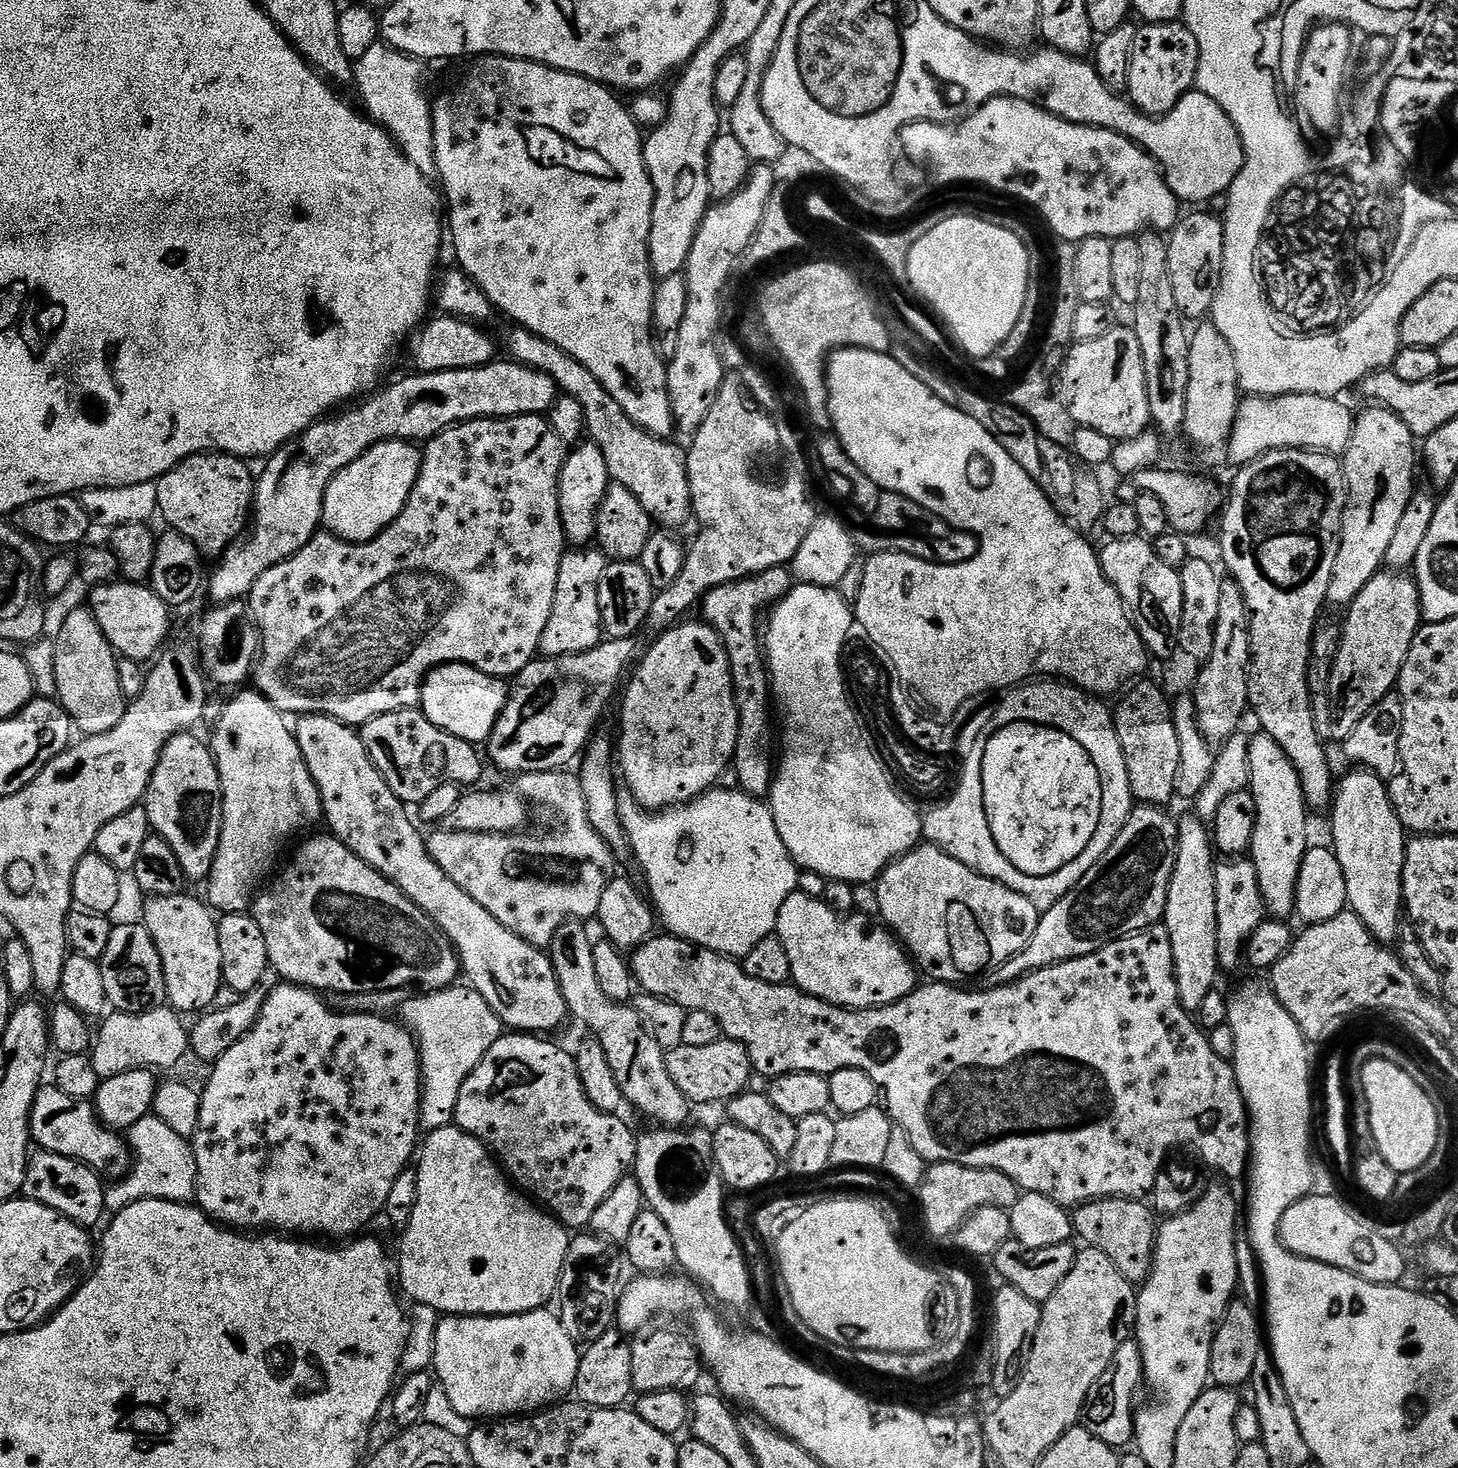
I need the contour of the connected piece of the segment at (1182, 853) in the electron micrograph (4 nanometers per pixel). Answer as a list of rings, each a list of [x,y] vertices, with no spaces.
[[[1196,816],[1179,817],[1176,820],[1174,874],[1170,878],[1162,927],[1168,931],[1170,950],[1174,954],[1180,1001],[1184,1009],[1193,1014],[1199,1013],[1206,994],[1217,987],[1216,972],[1221,971],[1218,962],[1218,918],[1214,903],[1217,863],[1209,825],[1205,821],[1203,824]]]

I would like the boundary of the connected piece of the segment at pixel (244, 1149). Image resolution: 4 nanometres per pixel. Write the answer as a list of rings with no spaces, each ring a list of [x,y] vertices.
[[[280,982],[280,983],[277,983],[277,985],[278,985],[278,986],[277,986],[277,988],[276,988],[276,989],[274,989],[274,990],[273,990],[273,992],[271,992],[271,991],[269,991],[269,992],[268,992],[268,993],[267,993],[267,995],[265,995],[265,997],[264,997],[264,1005],[263,1005],[263,1006],[262,1006],[262,1010],[261,1010],[261,1011],[260,1011],[260,1017],[259,1017],[259,1018],[258,1018],[258,1022],[257,1022],[257,1023],[256,1023],[256,1025],[254,1025],[254,1027],[253,1027],[253,1028],[251,1028],[251,1029],[250,1029],[250,1031],[249,1031],[249,1032],[247,1032],[247,1033],[246,1033],[246,1034],[245,1034],[245,1036],[244,1036],[244,1037],[243,1037],[243,1038],[241,1038],[241,1039],[240,1039],[240,1040],[239,1040],[239,1042],[237,1042],[237,1043],[236,1043],[236,1044],[235,1044],[235,1045],[234,1045],[234,1046],[230,1046],[230,1050],[226,1050],[226,1054],[222,1054],[222,1058],[218,1058],[218,1059],[217,1059],[217,1060],[216,1060],[216,1061],[215,1061],[215,1062],[214,1062],[214,1063],[213,1063],[213,1064],[212,1064],[212,1073],[211,1073],[211,1074],[210,1074],[210,1078],[209,1078],[209,1080],[208,1080],[208,1082],[207,1082],[207,1083],[206,1083],[206,1084],[204,1084],[204,1085],[203,1085],[203,1088],[202,1088],[202,1095],[201,1095],[201,1098],[200,1098],[200,1126],[201,1126],[201,1129],[200,1129],[200,1131],[199,1131],[199,1132],[197,1132],[197,1133],[196,1133],[196,1135],[195,1135],[195,1137],[194,1137],[194,1149],[195,1149],[195,1155],[196,1155],[196,1162],[197,1162],[197,1178],[196,1178],[196,1199],[195,1199],[195,1203],[196,1203],[196,1204],[197,1204],[197,1205],[198,1205],[198,1207],[199,1207],[199,1209],[200,1209],[200,1211],[202,1211],[202,1212],[205,1212],[205,1214],[207,1214],[207,1216],[210,1216],[210,1217],[212,1217],[212,1219],[213,1219],[213,1220],[215,1220],[215,1221],[216,1221],[216,1223],[217,1223],[217,1224],[219,1224],[219,1225],[221,1225],[221,1226],[227,1226],[227,1227],[228,1227],[228,1228],[229,1228],[229,1229],[232,1229],[232,1230],[271,1230],[271,1231],[272,1231],[272,1232],[273,1232],[273,1233],[276,1233],[276,1234],[304,1234],[304,1233],[300,1233],[300,1232],[306,1232],[306,1233],[308,1233],[308,1234],[316,1234],[316,1235],[318,1235],[318,1236],[315,1236],[315,1237],[318,1237],[318,1238],[324,1238],[324,1237],[320,1237],[320,1236],[348,1236],[348,1237],[344,1237],[344,1238],[352,1238],[352,1237],[355,1237],[355,1236],[356,1236],[356,1235],[357,1235],[357,1234],[360,1234],[360,1233],[363,1233],[363,1232],[364,1232],[364,1231],[365,1231],[365,1229],[367,1229],[367,1228],[364,1228],[364,1227],[366,1227],[366,1226],[367,1226],[367,1224],[368,1224],[368,1223],[370,1223],[370,1222],[371,1222],[371,1220],[372,1220],[372,1219],[374,1219],[374,1218],[375,1218],[375,1216],[376,1216],[376,1215],[377,1215],[377,1216],[378,1216],[378,1217],[379,1217],[379,1216],[380,1216],[380,1215],[381,1215],[381,1213],[383,1213],[383,1211],[384,1211],[384,1207],[385,1207],[385,1206],[386,1206],[386,1197],[388,1197],[388,1195],[389,1195],[389,1194],[390,1194],[390,1189],[391,1189],[391,1188],[393,1188],[393,1186],[394,1186],[394,1182],[395,1182],[395,1181],[396,1181],[396,1179],[398,1179],[398,1174],[402,1174],[402,1173],[403,1173],[403,1172],[404,1172],[404,1169],[405,1169],[405,1168],[407,1168],[407,1167],[409,1167],[409,1165],[411,1165],[411,1164],[412,1164],[412,1163],[413,1163],[413,1160],[414,1160],[414,1157],[415,1157],[415,1156],[416,1156],[416,1155],[417,1155],[417,1152],[418,1152],[418,1136],[417,1136],[417,1140],[416,1140],[416,1132],[417,1132],[417,1133],[418,1133],[418,1129],[419,1129],[419,1128],[420,1128],[420,1049],[419,1049],[419,1047],[418,1047],[418,1044],[417,1044],[417,1041],[416,1041],[416,1040],[415,1040],[415,1039],[414,1039],[414,1036],[413,1036],[413,1033],[412,1033],[412,1032],[411,1032],[411,1031],[409,1031],[409,1029],[408,1029],[408,1032],[407,1032],[407,1030],[406,1030],[406,1029],[404,1029],[404,1028],[403,1028],[403,1026],[402,1026],[402,1025],[400,1025],[400,1024],[395,1024],[395,1022],[394,1022],[394,1021],[395,1021],[395,1019],[392,1019],[392,1018],[385,1018],[385,1017],[383,1017],[383,1016],[349,1016],[349,1015],[347,1015],[347,1014],[341,1014],[341,1013],[340,1013],[340,1012],[339,1012],[339,1011],[336,1011],[336,1010],[333,1010],[333,1012],[331,1012],[331,1010],[330,1010],[330,1009],[328,1009],[328,1008],[326,1008],[326,1007],[325,1007],[325,1006],[324,1006],[324,1005],[323,1005],[323,1002],[324,1002],[324,1000],[323,1000],[323,998],[324,998],[324,999],[325,999],[325,997],[324,997],[324,996],[323,996],[323,995],[321,995],[321,993],[320,993],[320,992],[319,992],[319,991],[316,991],[316,990],[313,990],[313,989],[310,989],[310,988],[306,988],[306,987],[303,987],[303,986],[301,986],[301,985],[298,985],[298,984],[290,984],[290,983],[287,983],[287,982]]]

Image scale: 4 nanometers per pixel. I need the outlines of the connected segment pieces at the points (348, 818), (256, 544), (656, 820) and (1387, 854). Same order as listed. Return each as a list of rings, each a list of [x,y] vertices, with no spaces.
[[[301,716],[295,722],[295,738],[301,748],[302,758],[317,784],[323,819],[332,827],[329,828],[331,835],[341,840],[358,859],[365,860],[379,876],[384,876],[394,886],[398,886],[398,890],[402,890],[410,902],[417,904],[439,926],[455,948],[463,975],[468,975],[467,983],[472,991],[482,994],[501,1025],[508,1027],[509,1024],[512,1027],[509,1029],[520,1034],[552,1034],[548,1032],[562,1027],[564,1020],[569,1019],[568,1007],[558,986],[551,955],[518,938],[518,934],[506,930],[506,926],[502,926],[502,922],[498,922],[490,910],[478,906],[478,902],[474,902],[474,898],[470,898],[470,894],[466,894],[466,890],[462,890],[462,886],[458,886],[458,882],[454,882],[454,878],[450,878],[446,870],[434,862],[428,853],[425,837],[420,837],[420,832],[416,829],[417,821],[408,817],[409,809],[396,797],[394,790],[386,786],[382,774],[378,774],[359,731],[353,725],[329,716]]]
[[[500,358],[486,366],[470,370],[416,372],[411,375],[394,381],[389,388],[384,386],[365,395],[359,402],[335,414],[317,420],[301,436],[296,437],[294,442],[289,443],[287,447],[279,448],[267,457],[265,464],[268,465],[261,476],[259,473],[256,480],[256,499],[250,517],[250,531],[219,557],[220,565],[213,570],[209,580],[207,577],[206,592],[209,592],[216,602],[244,600],[266,570],[270,570],[275,564],[281,564],[282,561],[298,554],[298,550],[305,548],[321,531],[324,499],[332,479],[346,466],[350,466],[350,462],[362,458],[362,454],[366,454],[366,450],[370,450],[374,445],[384,440],[427,442],[434,439],[439,432],[445,432],[447,428],[452,428],[456,424],[465,424],[468,420],[539,416],[551,412],[558,399],[558,389],[550,374],[534,370],[525,364],[517,364],[508,358]]]
[[[717,786],[709,791],[703,792],[697,800],[692,800],[688,804],[678,804],[674,808],[665,808],[660,811],[645,810],[636,803],[636,799],[631,794],[621,795],[620,798],[620,821],[628,835],[628,845],[632,848],[632,855],[635,863],[640,863],[640,868],[644,871],[644,876],[648,879],[647,895],[650,903],[658,917],[659,923],[664,924],[669,933],[677,936],[679,940],[688,940],[692,944],[697,944],[700,948],[714,950],[720,956],[729,958],[742,958],[762,942],[762,938],[773,935],[778,922],[778,910],[782,910],[782,902],[790,898],[793,892],[801,887],[801,869],[798,867],[792,855],[786,850],[782,838],[778,834],[778,826],[774,826],[774,814],[771,807],[763,799],[755,796],[747,796],[744,792],[735,787],[724,788]]]
[[[1352,770],[1335,789],[1330,815],[1330,847],[1342,866],[1342,874],[1346,874],[1348,908],[1378,943],[1395,945],[1402,931],[1404,859],[1408,845],[1406,830],[1388,796],[1388,784],[1367,770]]]

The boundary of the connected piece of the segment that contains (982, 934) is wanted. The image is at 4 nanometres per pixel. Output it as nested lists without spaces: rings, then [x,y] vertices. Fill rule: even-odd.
[[[931,842],[921,843],[899,860],[893,860],[881,872],[874,890],[878,894],[879,919],[891,929],[917,969],[933,981],[953,986],[963,985],[963,980],[971,976],[991,973],[1018,955],[1030,938],[1034,938],[1034,930],[1038,930],[1042,915],[1041,909],[1036,908],[1030,898],[970,870]]]

